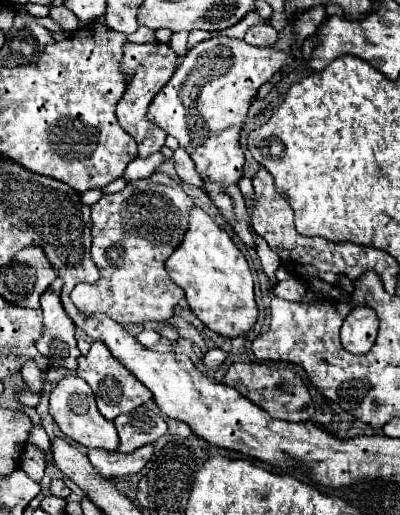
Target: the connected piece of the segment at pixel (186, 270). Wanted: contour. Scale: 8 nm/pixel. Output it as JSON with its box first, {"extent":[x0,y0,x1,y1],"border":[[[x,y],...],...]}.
{"extent":[167,207,257,337],"border":[[[193,207],[183,245],[167,261],[169,277],[185,291],[191,311],[221,337],[241,337],[257,321],[253,277],[245,255],[201,207]]]}

